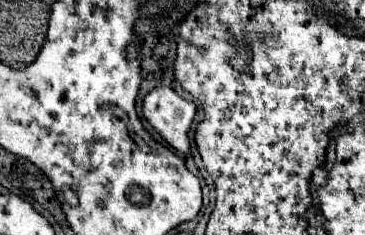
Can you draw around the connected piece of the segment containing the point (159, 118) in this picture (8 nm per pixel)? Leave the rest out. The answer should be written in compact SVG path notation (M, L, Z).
M170 87L152 89L142 103L142 115L160 137L180 153L188 153L188 129L196 115L196 105L182 99Z

